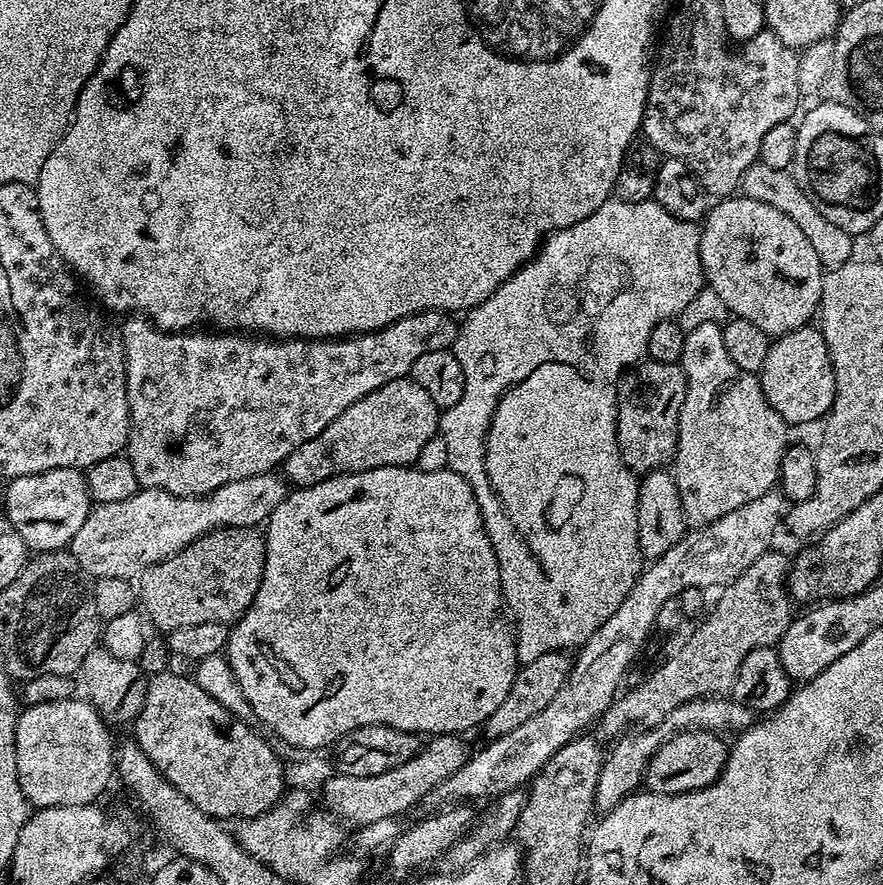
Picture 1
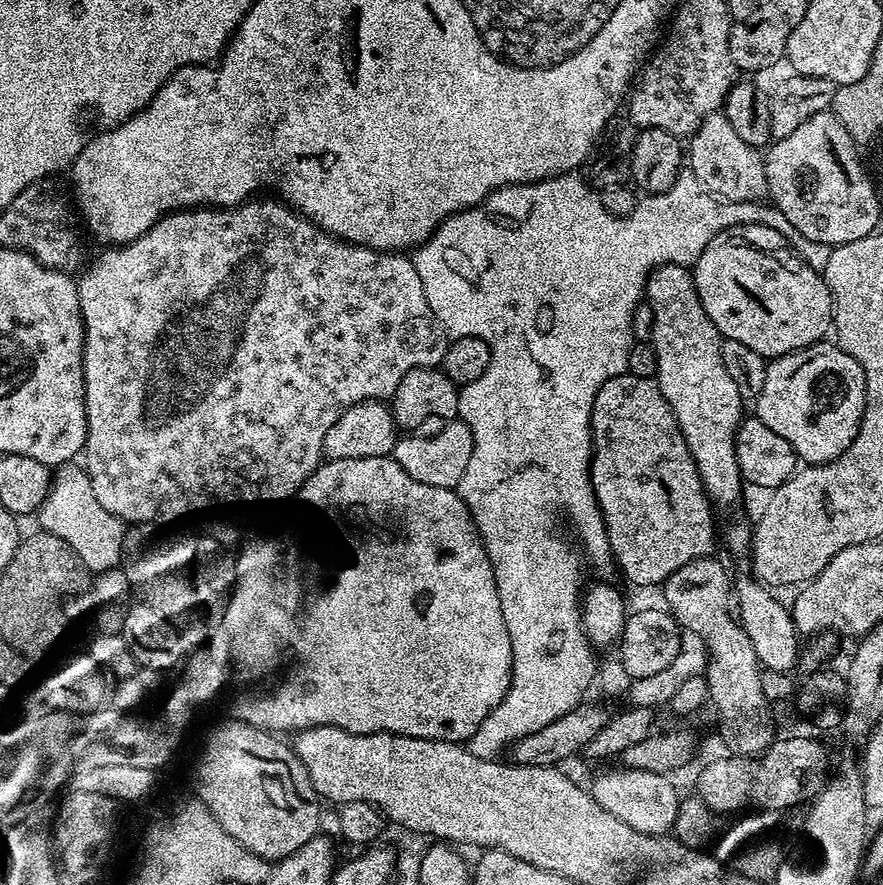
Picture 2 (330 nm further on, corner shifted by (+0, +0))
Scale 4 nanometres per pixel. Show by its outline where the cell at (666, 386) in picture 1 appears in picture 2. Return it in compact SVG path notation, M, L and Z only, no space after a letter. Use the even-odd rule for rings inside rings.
M627 374L615 376L606 381L598 390L592 407L592 489L604 519L606 534L608 535L608 547L612 550L615 567L620 567L624 571L625 578L640 588L648 588L651 584L663 585L664 580L670 578L670 574L674 574L674 570L678 570L678 566L686 566L686 562L697 560L703 556L712 556L715 553L716 544L718 548L718 528L716 532L716 524L712 521L713 505L707 494L704 493L696 463L682 438L678 422L674 418L674 410L670 410L662 390L653 378L638 378Z

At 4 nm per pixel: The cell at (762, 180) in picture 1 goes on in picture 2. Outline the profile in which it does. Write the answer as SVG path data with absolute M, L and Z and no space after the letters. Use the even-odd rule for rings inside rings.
M723 111L710 114L698 126L698 130L692 133L686 144L686 164L694 174L694 178L698 178L698 182L703 188L707 192L711 192L713 196L719 196L722 200L760 202L768 196L764 156L761 149L742 142L742 138L735 132L734 126L730 126L730 122L725 118Z

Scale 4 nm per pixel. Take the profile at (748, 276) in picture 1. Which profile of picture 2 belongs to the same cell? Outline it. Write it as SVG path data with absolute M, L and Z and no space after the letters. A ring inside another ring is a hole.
M735 224L710 238L706 250L690 268L702 310L714 322L721 337L743 342L765 358L785 356L799 348L821 343L834 324L832 291L821 273L816 272L788 244L778 230L765 224Z

